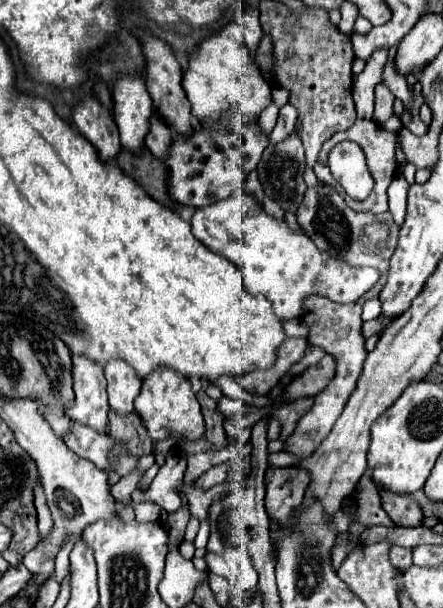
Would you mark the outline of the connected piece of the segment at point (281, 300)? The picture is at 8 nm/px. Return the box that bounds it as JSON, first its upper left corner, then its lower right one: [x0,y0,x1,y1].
[191,191,379,319]

